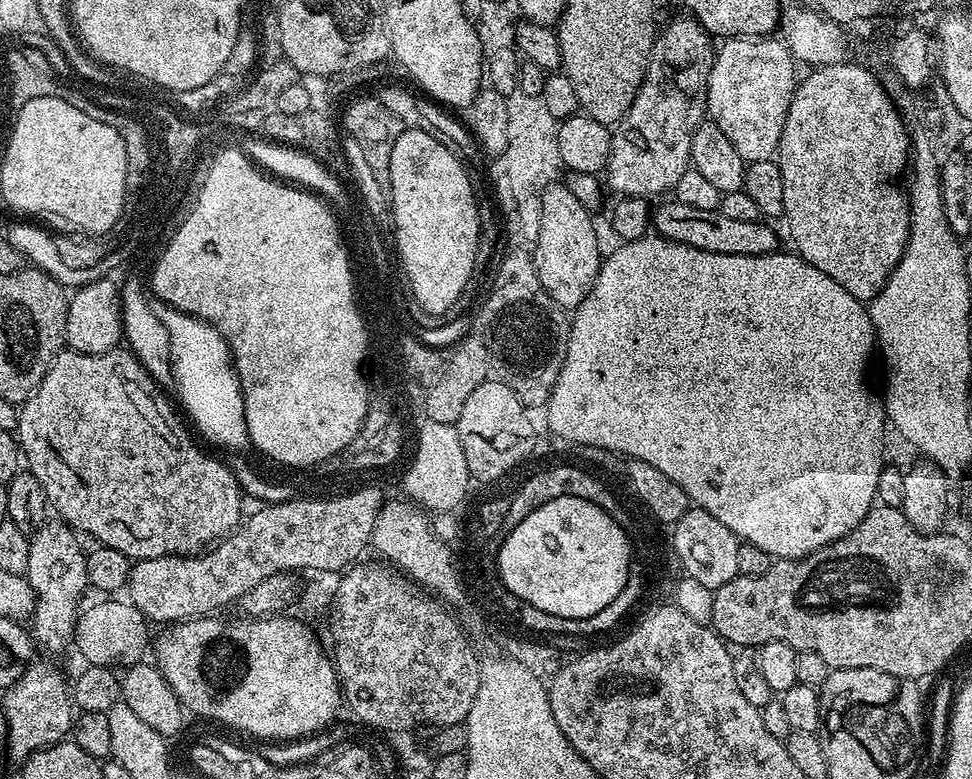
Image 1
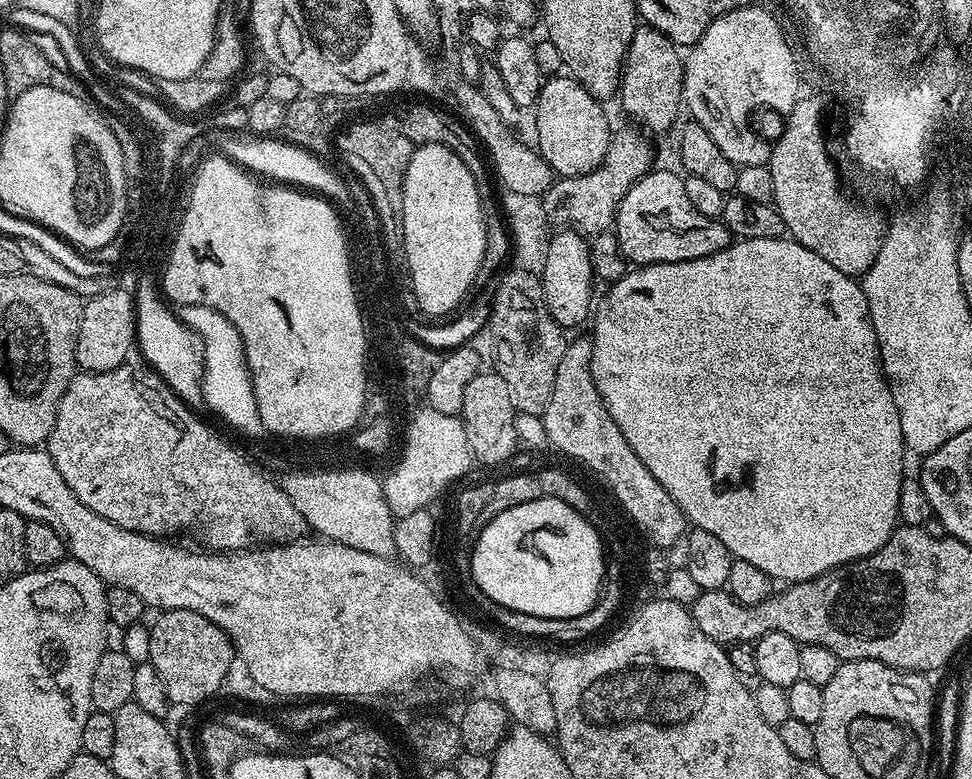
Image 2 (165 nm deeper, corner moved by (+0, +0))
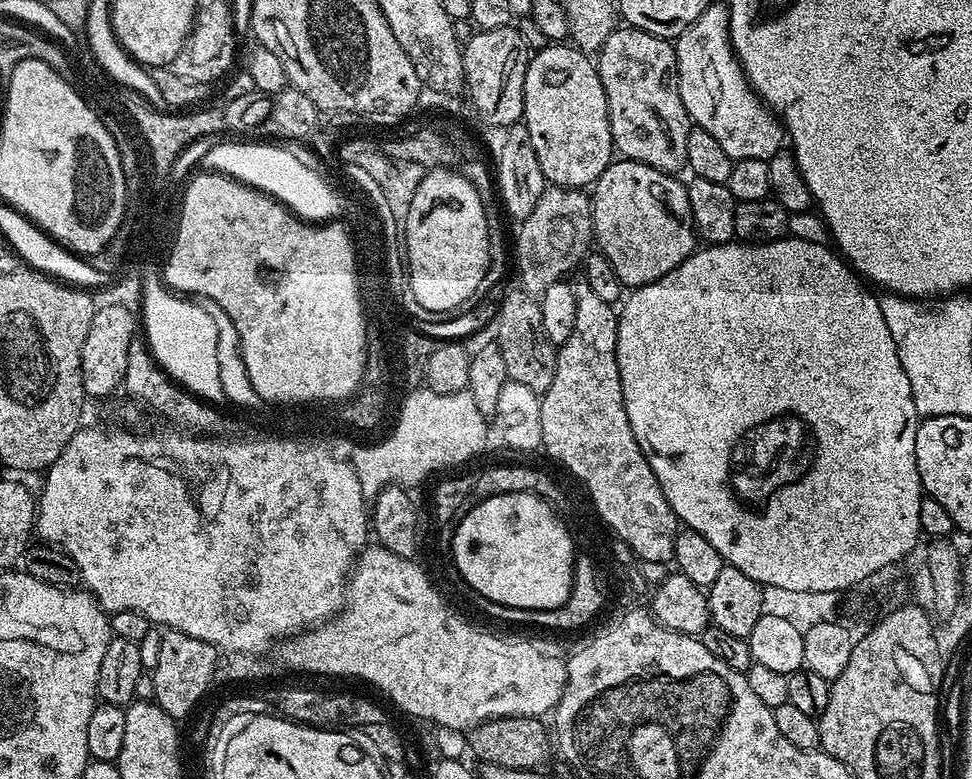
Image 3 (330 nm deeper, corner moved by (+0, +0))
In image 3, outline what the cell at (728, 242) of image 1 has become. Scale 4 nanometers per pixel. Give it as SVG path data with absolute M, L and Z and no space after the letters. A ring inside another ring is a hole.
M616 158L596 179L591 189L592 234L595 247L608 259L610 266L614 266L625 289L635 290L670 274L674 266L678 266L692 255L698 247L698 233L692 222L688 189L683 179L676 179L680 178L637 160Z

